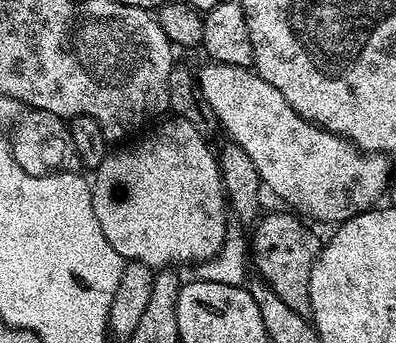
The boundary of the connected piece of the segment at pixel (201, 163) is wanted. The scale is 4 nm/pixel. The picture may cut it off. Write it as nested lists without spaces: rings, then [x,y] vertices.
[[[170,120],[159,123],[164,125],[156,124],[152,133],[144,132],[144,137],[136,145],[127,145],[116,153],[115,150],[108,152],[105,160],[93,171],[91,185],[93,211],[97,215],[97,223],[101,223],[101,235],[109,239],[109,247],[113,247],[124,262],[140,261],[152,270],[170,265],[194,266],[208,261],[221,247],[229,224],[228,200],[216,150],[211,150],[204,134],[187,121]]]

